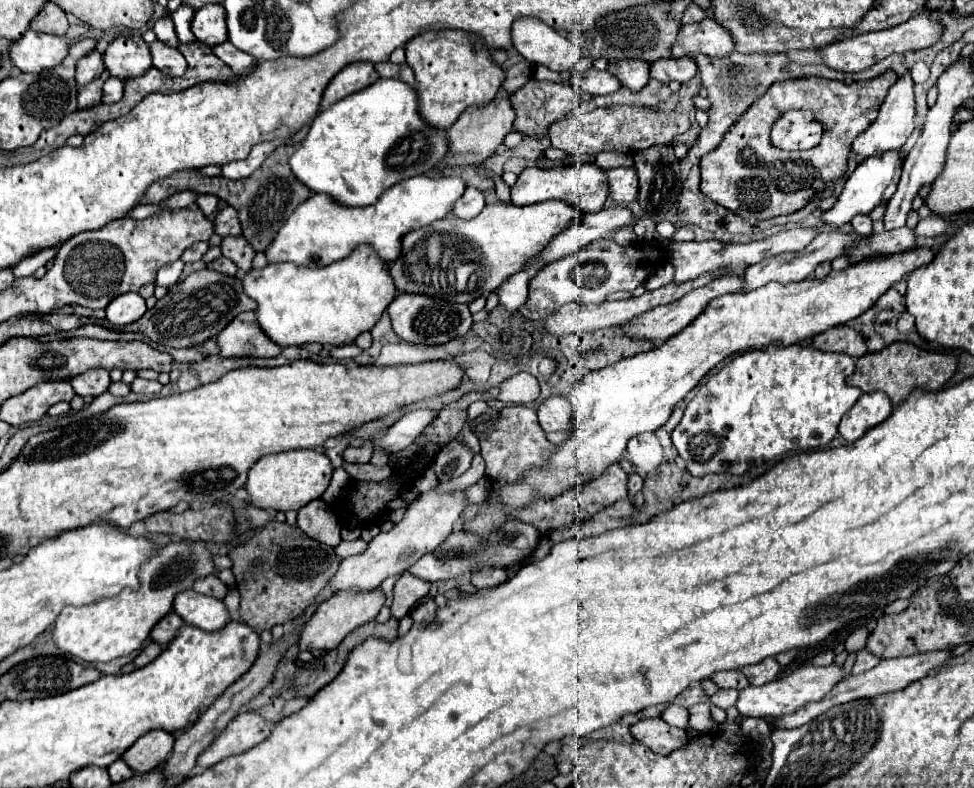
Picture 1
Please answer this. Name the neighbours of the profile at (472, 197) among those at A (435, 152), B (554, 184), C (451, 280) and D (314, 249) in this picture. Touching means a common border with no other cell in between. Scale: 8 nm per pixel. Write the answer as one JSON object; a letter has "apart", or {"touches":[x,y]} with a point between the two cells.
{"A":"apart","B":"apart","C":{"touches":[468,218]},"D":{"touches":[457,200]}}

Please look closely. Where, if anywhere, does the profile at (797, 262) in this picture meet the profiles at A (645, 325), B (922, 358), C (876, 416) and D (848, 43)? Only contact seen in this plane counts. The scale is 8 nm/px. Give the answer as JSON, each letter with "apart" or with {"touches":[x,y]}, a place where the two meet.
{"A":{"touches":[744,283]},"B":"apart","C":"apart","D":"apart"}

